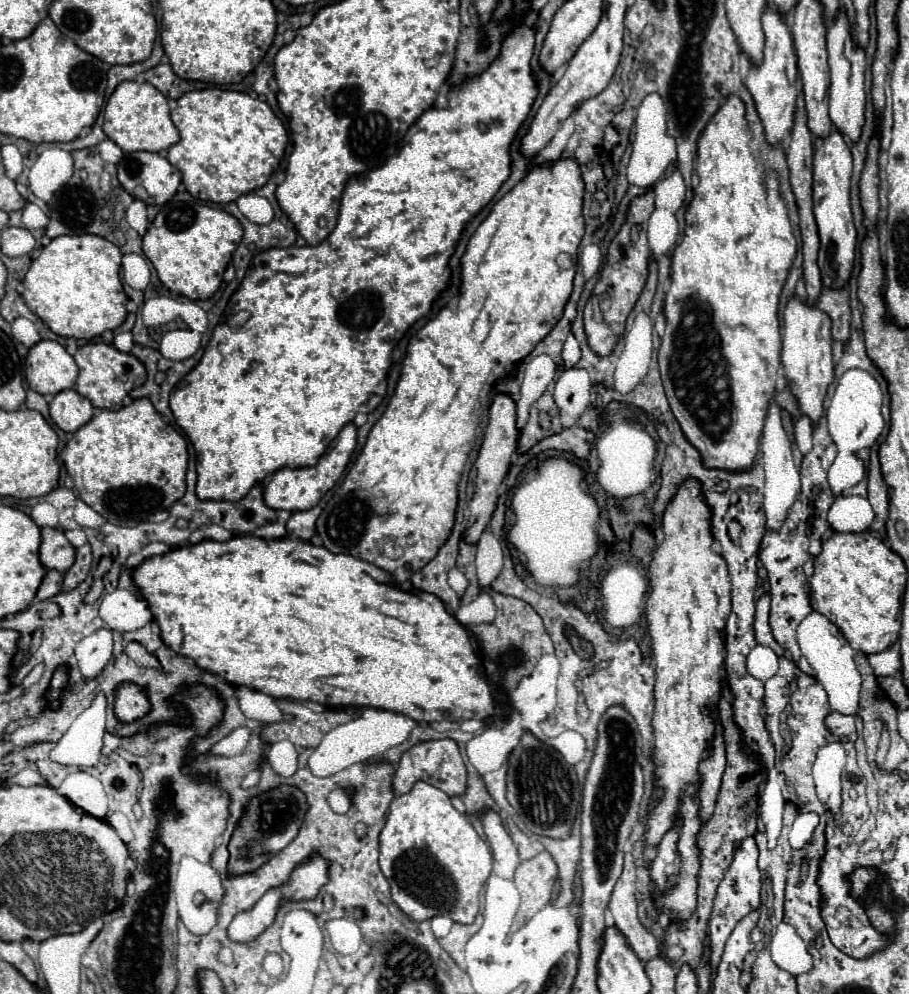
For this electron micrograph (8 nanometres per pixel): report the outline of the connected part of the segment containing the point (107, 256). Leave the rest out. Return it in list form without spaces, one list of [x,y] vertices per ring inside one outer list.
[[[60,235],[32,261],[24,277],[24,301],[56,335],[92,339],[124,323],[126,293],[120,281],[122,253],[98,235]]]

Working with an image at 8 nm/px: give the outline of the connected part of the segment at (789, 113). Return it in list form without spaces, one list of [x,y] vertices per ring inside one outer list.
[[[770,7],[766,9],[766,13],[762,17],[762,29],[764,29],[764,37],[766,37],[764,59],[762,59],[762,65],[750,67],[750,75],[746,79],[746,89],[750,91],[750,95],[756,103],[758,117],[764,125],[766,141],[770,145],[780,145],[782,139],[794,127],[794,111],[796,111],[796,97],[798,97],[798,87],[796,87],[798,71],[794,71],[794,45],[790,43],[790,31],[786,27],[784,17],[778,15],[778,11],[770,9]]]

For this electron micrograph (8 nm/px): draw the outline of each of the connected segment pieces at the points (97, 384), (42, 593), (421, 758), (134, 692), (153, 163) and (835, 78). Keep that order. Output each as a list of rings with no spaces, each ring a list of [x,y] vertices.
[[[88,343],[80,347],[74,355],[74,361],[80,369],[75,389],[80,395],[90,399],[90,403],[98,409],[120,409],[124,397],[146,381],[144,363],[132,353],[122,353],[108,343]]]
[[[46,571],[44,579],[42,579],[40,587],[38,587],[36,597],[40,601],[46,601],[46,599],[58,595],[60,593],[60,587],[62,587],[62,573],[60,571]]]
[[[432,739],[432,741],[416,743],[402,755],[402,759],[396,767],[396,773],[394,773],[394,791],[398,795],[402,795],[402,793],[410,791],[416,781],[426,781],[426,783],[446,791],[450,797],[460,797],[466,791],[466,777],[468,777],[468,773],[466,773],[466,765],[462,761],[458,743],[454,739]]]
[[[124,681],[116,687],[114,715],[120,723],[132,723],[148,713],[150,713],[150,699],[146,687],[140,687],[130,681]]]
[[[134,151],[118,165],[118,181],[134,198],[144,202],[152,198],[156,205],[164,205],[178,191],[182,177],[160,153]]]
[[[838,15],[828,27],[828,65],[830,65],[830,119],[832,125],[844,137],[856,143],[862,135],[865,123],[866,91],[865,70],[867,68],[865,50],[854,45],[850,47],[850,31],[846,31],[846,15]]]

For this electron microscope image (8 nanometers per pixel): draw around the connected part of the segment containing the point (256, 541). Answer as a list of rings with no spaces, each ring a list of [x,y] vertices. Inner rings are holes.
[[[238,535],[232,537],[224,543],[220,541],[200,541],[194,545],[182,545],[174,547],[164,555],[154,555],[144,559],[134,571],[132,571],[132,581],[142,593],[142,597],[148,603],[148,609],[152,611],[154,621],[160,627],[160,637],[166,643],[168,649],[182,657],[194,659],[194,663],[210,671],[214,675],[224,677],[232,685],[246,685],[250,689],[262,691],[270,697],[276,699],[296,699],[296,701],[316,701],[320,705],[328,707],[376,707],[376,709],[390,709],[398,711],[402,715],[408,715],[416,721],[466,721],[466,719],[478,719],[484,721],[486,717],[492,715],[506,715],[510,709],[508,707],[498,707],[494,697],[496,697],[496,687],[490,685],[486,677],[478,675],[478,665],[480,657],[472,649],[472,643],[468,639],[466,629],[454,619],[452,613],[448,613],[442,605],[442,601],[436,595],[430,593],[406,593],[394,581],[390,575],[376,565],[356,559],[352,555],[334,555],[324,547],[316,547],[308,541],[294,539],[294,537],[282,537],[282,539],[262,539],[254,535]]]

